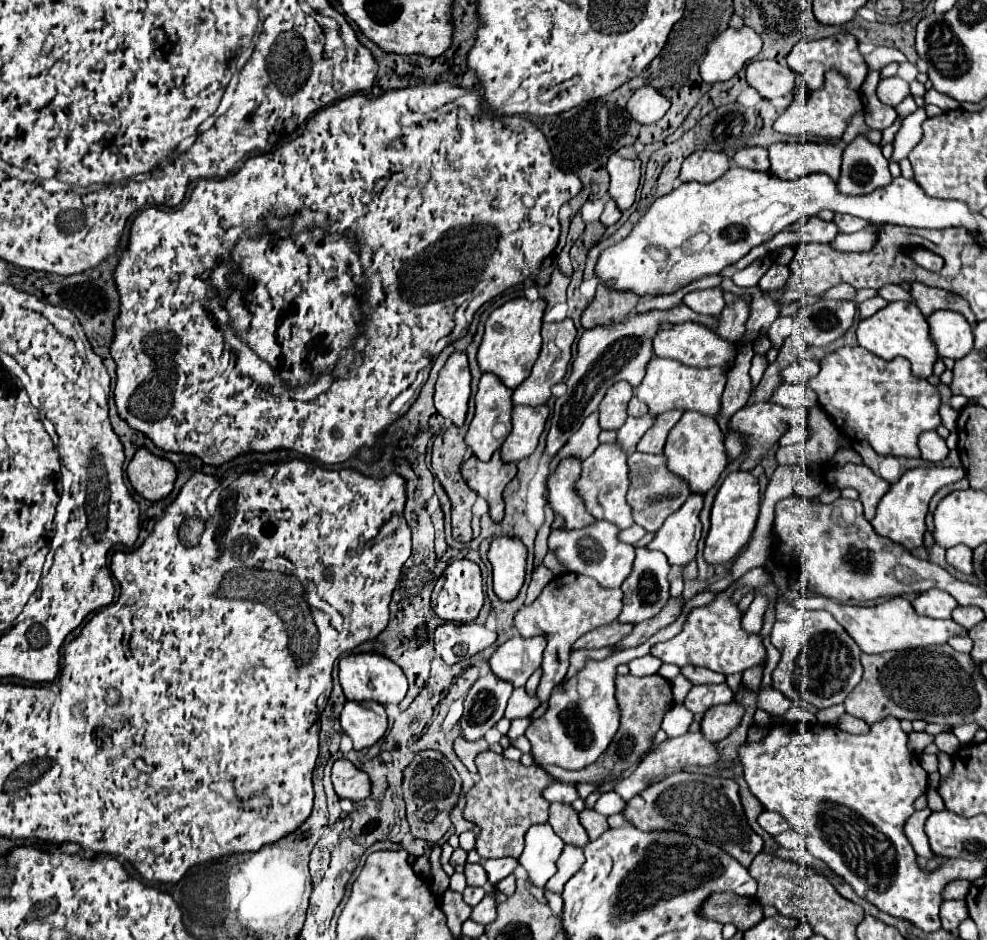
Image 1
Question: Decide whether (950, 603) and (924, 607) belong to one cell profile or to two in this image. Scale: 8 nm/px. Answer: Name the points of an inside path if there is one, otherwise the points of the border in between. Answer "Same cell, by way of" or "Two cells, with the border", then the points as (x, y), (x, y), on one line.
Same cell, by way of (923, 605)

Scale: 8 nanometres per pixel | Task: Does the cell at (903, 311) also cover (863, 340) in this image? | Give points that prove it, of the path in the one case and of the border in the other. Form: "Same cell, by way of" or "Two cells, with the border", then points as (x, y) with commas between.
Same cell, by way of (884, 323)

